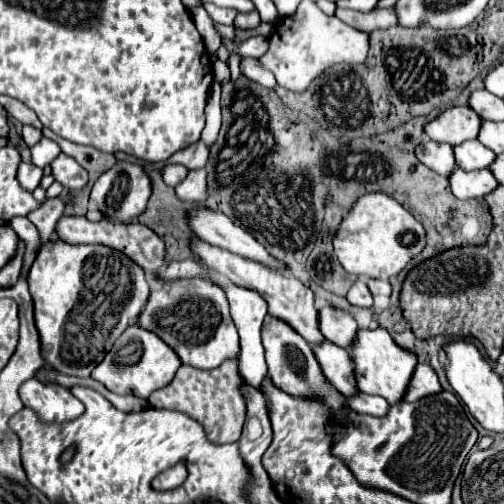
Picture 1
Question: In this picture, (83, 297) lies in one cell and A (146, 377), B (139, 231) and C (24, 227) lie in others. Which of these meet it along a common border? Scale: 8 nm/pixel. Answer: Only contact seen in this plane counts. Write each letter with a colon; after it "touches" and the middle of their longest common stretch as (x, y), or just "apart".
A: touches (112, 346)
B: touches (111, 248)
C: touches (33, 259)

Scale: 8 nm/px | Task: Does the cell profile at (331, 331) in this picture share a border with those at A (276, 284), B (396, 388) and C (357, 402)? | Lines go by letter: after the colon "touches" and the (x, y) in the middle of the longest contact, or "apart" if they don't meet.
A: touches (317, 325)
B: touches (352, 338)
C: apart

